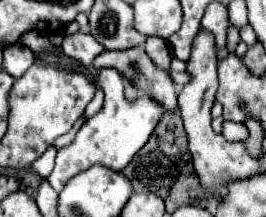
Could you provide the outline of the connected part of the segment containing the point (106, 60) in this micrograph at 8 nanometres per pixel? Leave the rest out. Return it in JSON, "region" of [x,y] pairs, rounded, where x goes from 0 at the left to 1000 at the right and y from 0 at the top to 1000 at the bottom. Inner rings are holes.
{"region":[[[496,217],[466,235],[391,235],[353,281],[353,309],[436,309],[481,373],[496,373],[534,419],[556,419],[579,456],[654,512],[669,493],[669,438],[632,327],[586,309],[534,217]]]}

